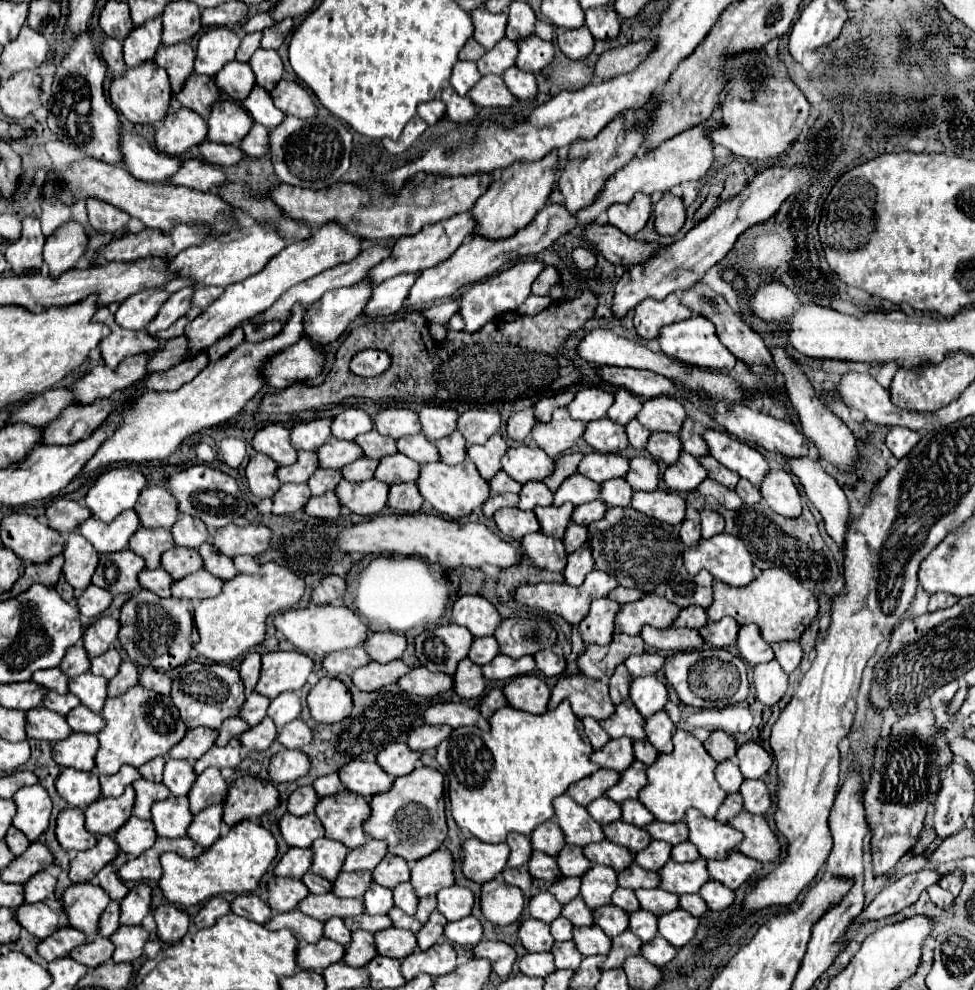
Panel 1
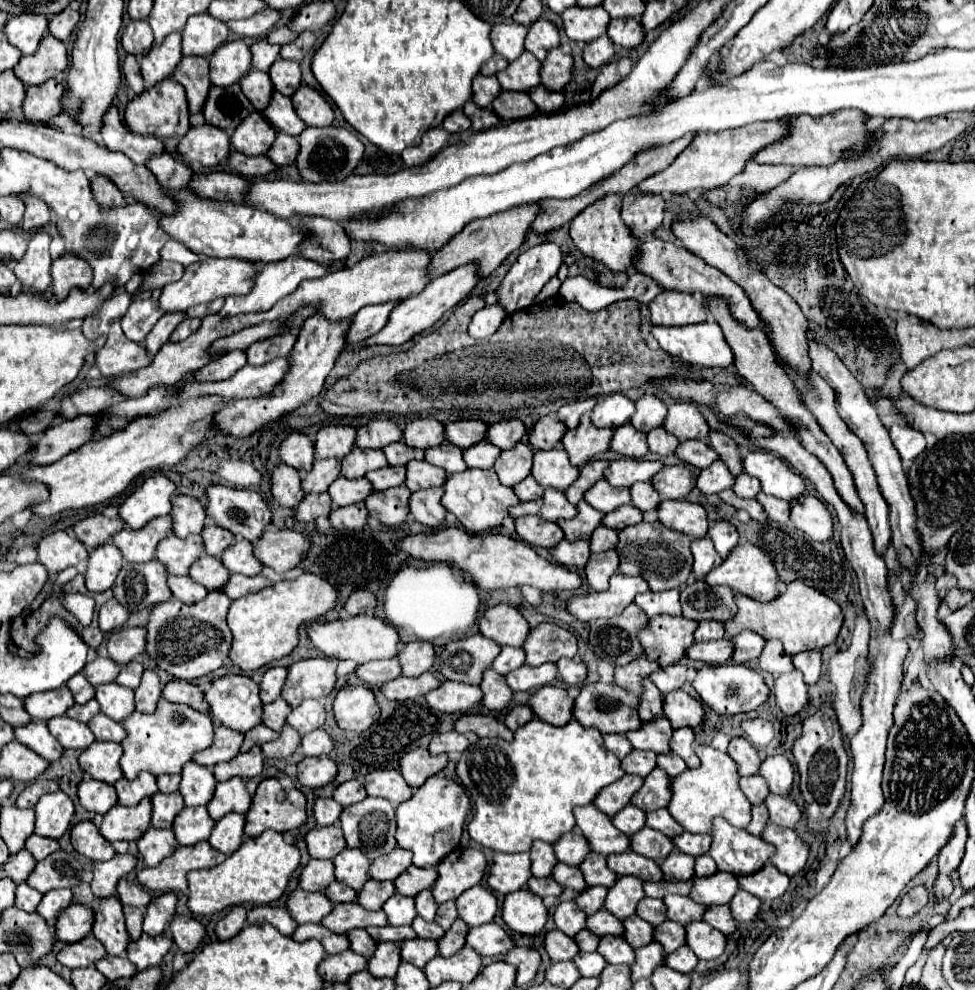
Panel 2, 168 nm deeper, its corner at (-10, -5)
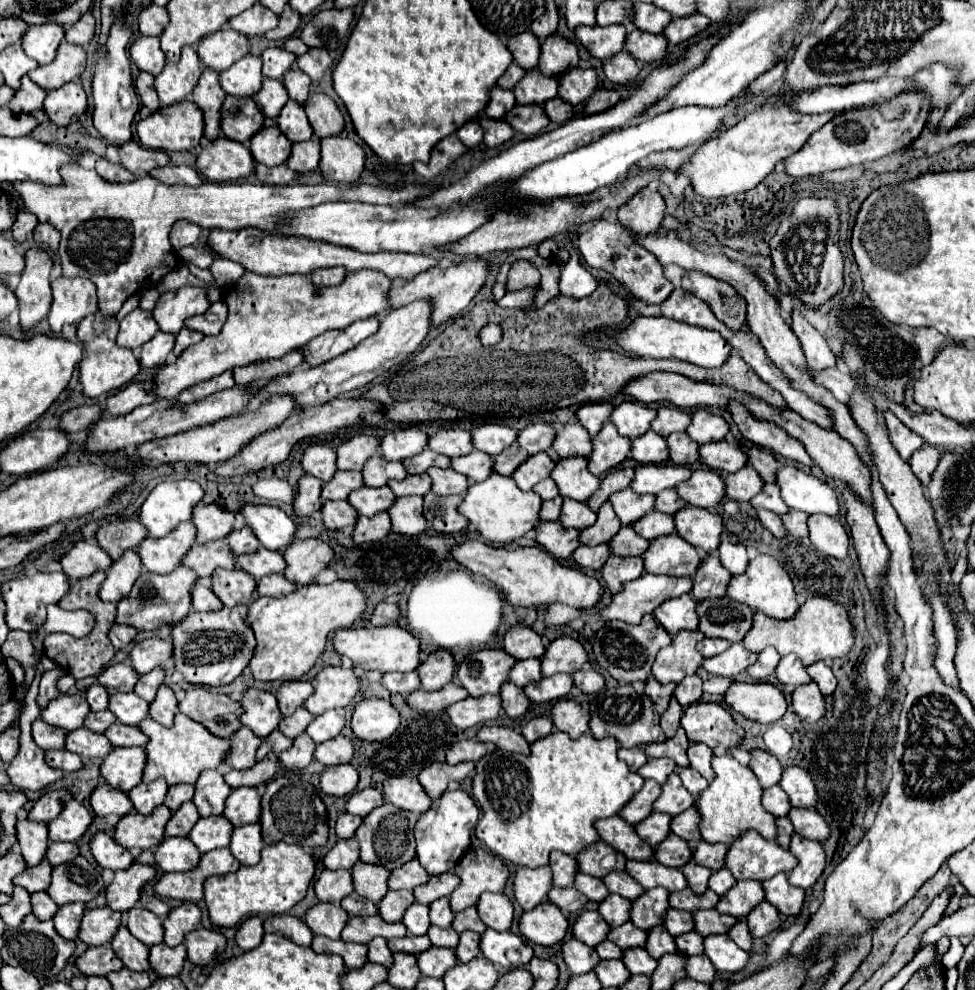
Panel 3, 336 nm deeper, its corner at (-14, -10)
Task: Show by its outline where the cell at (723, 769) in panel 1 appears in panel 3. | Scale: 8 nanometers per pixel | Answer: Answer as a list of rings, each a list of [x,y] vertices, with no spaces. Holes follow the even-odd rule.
[[[771,786],[763,792],[763,806],[775,816],[787,816],[787,812],[793,808],[791,800],[787,800],[787,794],[779,786]]]

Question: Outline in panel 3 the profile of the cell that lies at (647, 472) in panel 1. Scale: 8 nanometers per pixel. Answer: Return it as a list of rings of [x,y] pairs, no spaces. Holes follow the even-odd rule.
[[[695,470],[685,484],[677,486],[677,492],[691,506],[715,510],[725,498],[725,480],[715,470]]]

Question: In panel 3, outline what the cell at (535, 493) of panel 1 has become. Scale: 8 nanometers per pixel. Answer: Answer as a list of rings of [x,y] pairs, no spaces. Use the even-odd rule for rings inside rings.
[[[565,498],[563,500],[561,524],[565,528],[583,530],[587,526],[593,526],[595,520],[597,520],[597,514],[585,502],[577,502],[577,500],[571,500],[571,498]]]

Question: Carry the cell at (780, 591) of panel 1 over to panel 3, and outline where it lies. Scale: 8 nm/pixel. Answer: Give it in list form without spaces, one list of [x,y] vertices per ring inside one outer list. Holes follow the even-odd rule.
[[[811,598],[799,608],[797,616],[791,620],[775,620],[757,612],[753,620],[753,628],[745,636],[743,646],[755,654],[763,652],[763,648],[767,646],[775,646],[781,656],[797,654],[805,666],[811,666],[813,662],[819,660],[833,660],[847,656],[853,642],[855,642],[853,624],[843,604],[829,598]]]

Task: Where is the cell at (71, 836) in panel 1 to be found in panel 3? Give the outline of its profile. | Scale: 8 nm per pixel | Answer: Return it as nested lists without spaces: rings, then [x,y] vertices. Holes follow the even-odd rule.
[[[97,832],[91,840],[91,852],[101,868],[109,870],[127,870],[135,860],[127,848],[119,846],[111,836]]]

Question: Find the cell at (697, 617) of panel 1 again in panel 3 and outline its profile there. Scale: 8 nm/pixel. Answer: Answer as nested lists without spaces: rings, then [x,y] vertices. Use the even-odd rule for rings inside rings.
[[[705,638],[703,642],[699,642],[699,652],[703,654],[703,658],[709,656],[717,656],[721,652],[725,652],[729,648],[727,640],[719,640],[719,638]]]

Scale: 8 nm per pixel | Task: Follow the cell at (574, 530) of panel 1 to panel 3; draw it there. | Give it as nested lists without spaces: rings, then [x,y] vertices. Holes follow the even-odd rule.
[[[623,526],[609,546],[617,556],[643,556],[643,552],[649,548],[649,540],[637,536],[631,526]]]

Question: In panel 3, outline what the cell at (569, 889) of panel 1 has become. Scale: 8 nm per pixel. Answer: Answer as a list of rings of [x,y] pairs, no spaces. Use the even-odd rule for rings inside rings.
[[[611,894],[607,900],[603,900],[599,904],[599,914],[611,926],[619,926],[619,924],[627,922],[629,920],[629,910],[631,910],[631,902],[627,898],[619,896],[619,894]]]

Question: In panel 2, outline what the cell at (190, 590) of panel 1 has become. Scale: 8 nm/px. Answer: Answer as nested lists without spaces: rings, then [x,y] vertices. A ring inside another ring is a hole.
[[[231,575],[227,579],[227,587],[223,587],[221,593],[225,593],[229,599],[239,599],[243,595],[249,595],[249,593],[255,593],[263,587],[269,587],[271,583],[267,579],[263,579],[261,575],[255,575],[255,577],[245,577],[245,575]]]

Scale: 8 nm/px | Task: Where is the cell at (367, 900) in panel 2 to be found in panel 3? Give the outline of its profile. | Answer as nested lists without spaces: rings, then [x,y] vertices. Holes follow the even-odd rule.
[[[399,890],[399,892],[387,892],[387,896],[379,902],[379,916],[387,922],[401,922],[403,912],[415,902],[415,896],[411,890]]]

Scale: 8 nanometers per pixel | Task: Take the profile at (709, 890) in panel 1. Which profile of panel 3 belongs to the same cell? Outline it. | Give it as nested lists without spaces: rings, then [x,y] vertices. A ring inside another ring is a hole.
[[[761,902],[757,908],[753,908],[751,914],[747,916],[747,922],[749,922],[749,930],[755,940],[765,938],[767,934],[771,934],[773,930],[781,926],[779,912],[769,902]]]

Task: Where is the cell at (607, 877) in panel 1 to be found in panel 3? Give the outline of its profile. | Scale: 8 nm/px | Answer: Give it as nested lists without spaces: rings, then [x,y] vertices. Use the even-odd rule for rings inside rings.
[[[653,888],[633,902],[631,922],[643,930],[649,930],[657,924],[663,924],[667,910],[669,910],[667,888]]]

